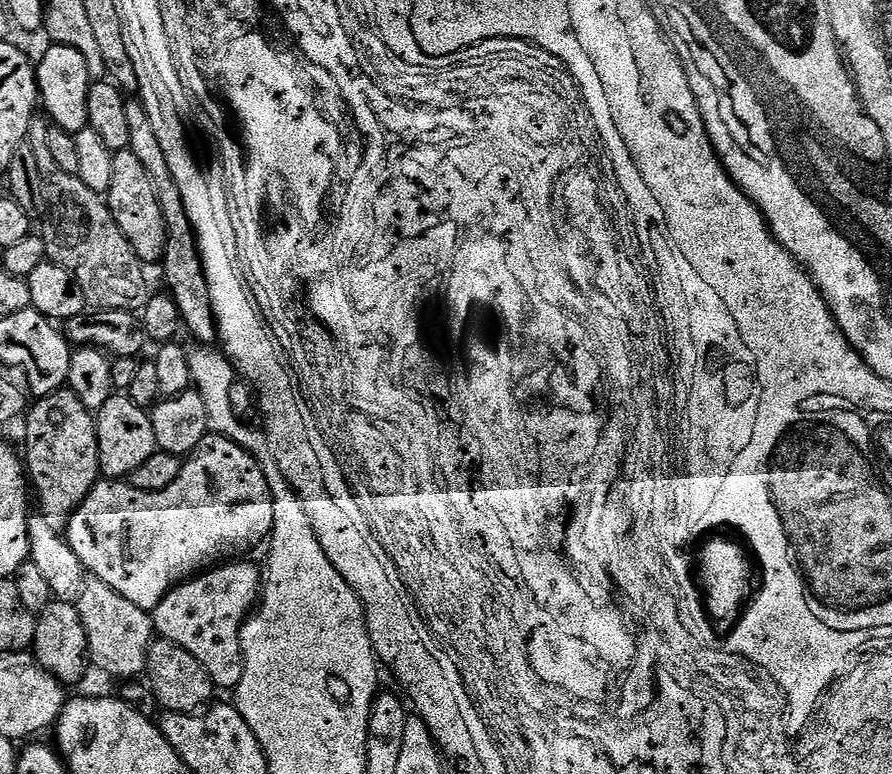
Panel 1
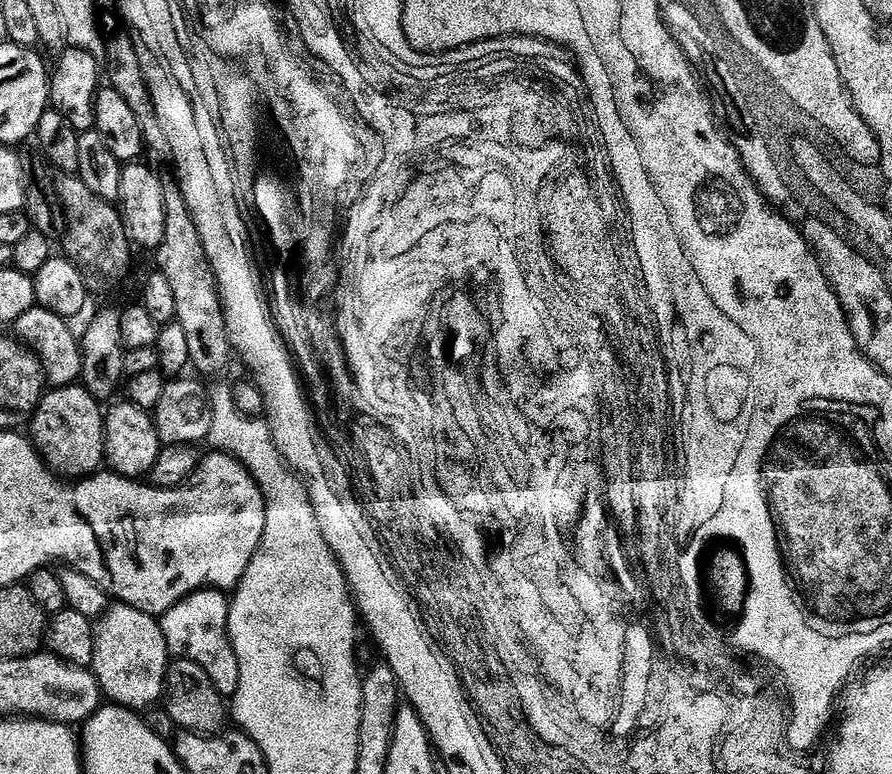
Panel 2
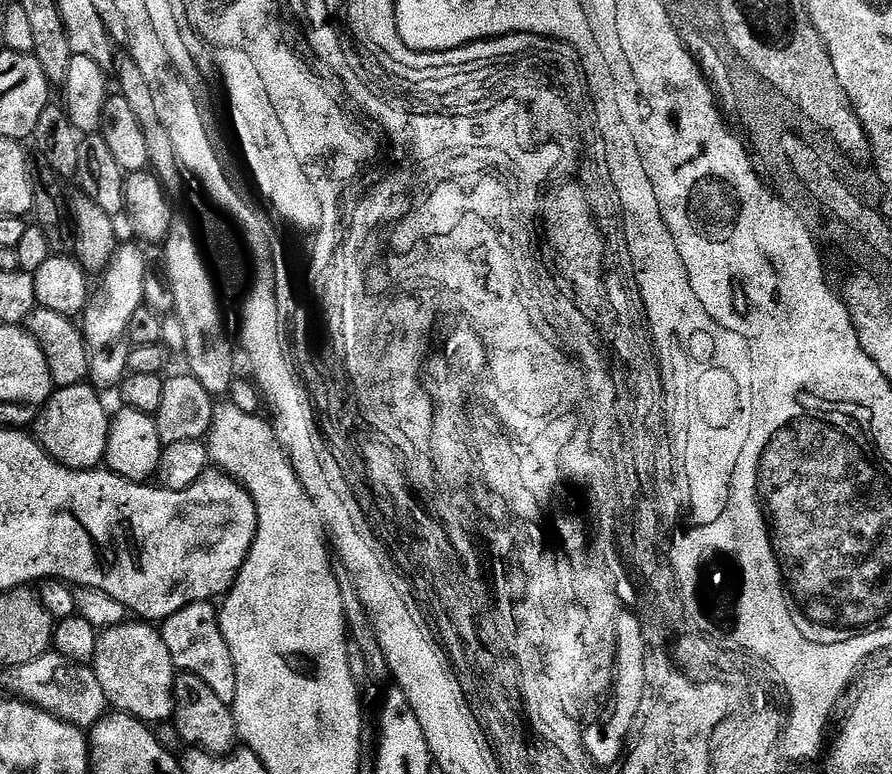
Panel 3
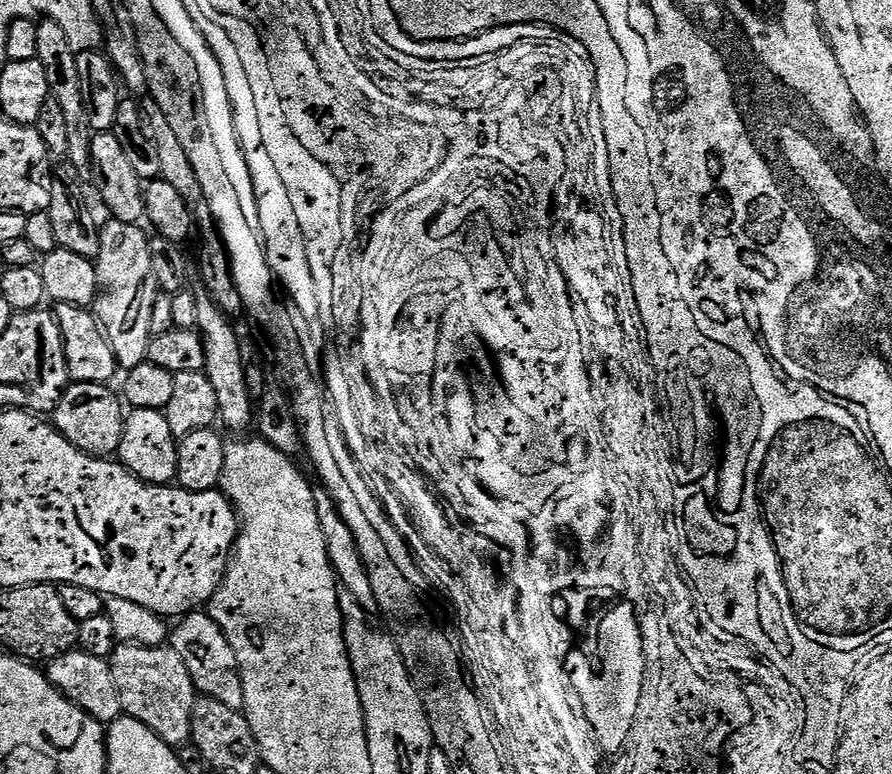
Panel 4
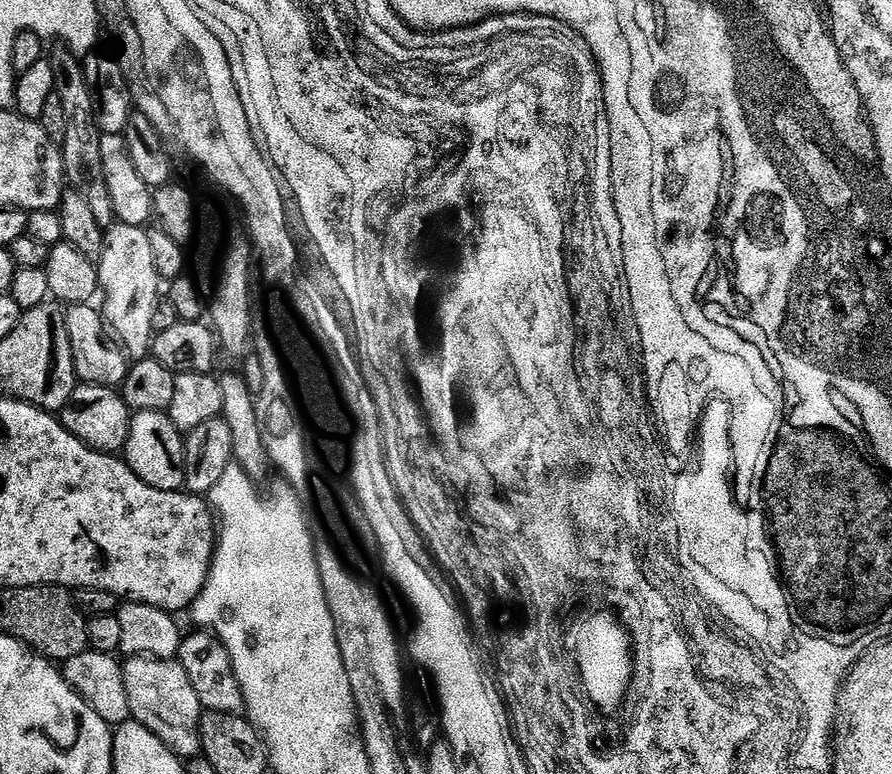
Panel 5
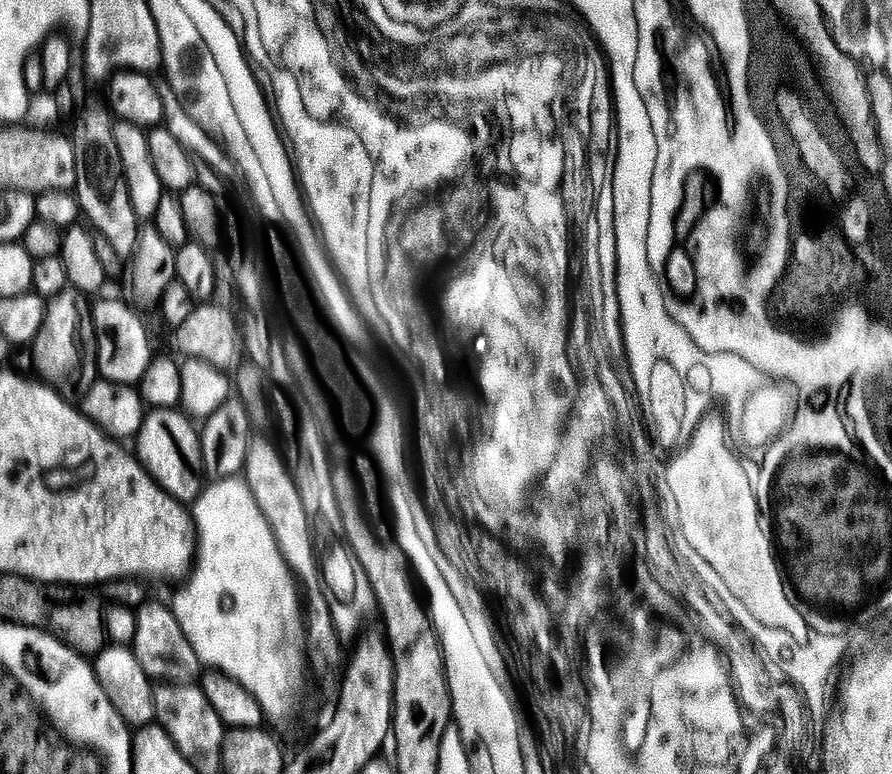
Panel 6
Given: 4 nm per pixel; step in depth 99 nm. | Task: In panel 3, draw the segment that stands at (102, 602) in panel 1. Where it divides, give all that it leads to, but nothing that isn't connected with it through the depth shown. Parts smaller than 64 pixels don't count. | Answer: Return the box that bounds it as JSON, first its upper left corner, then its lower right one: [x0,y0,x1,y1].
[90,622,178,726]

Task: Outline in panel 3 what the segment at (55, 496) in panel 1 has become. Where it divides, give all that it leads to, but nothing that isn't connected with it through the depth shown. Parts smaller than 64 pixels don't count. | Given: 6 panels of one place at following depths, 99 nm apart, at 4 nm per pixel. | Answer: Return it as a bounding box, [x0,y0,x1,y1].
[36,382,110,470]

